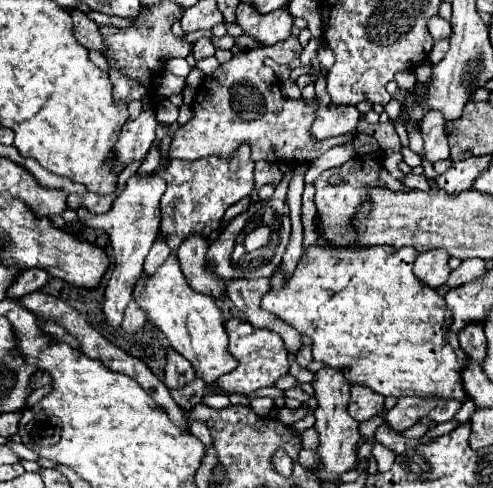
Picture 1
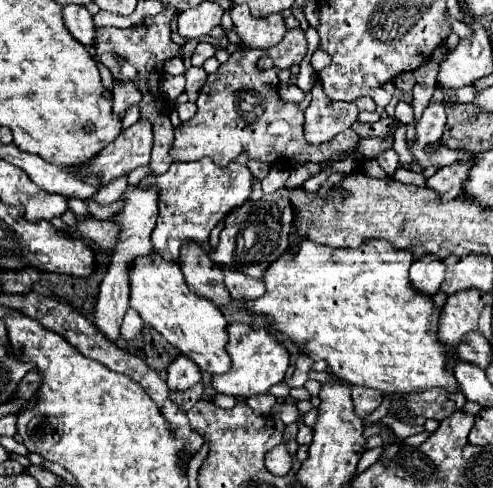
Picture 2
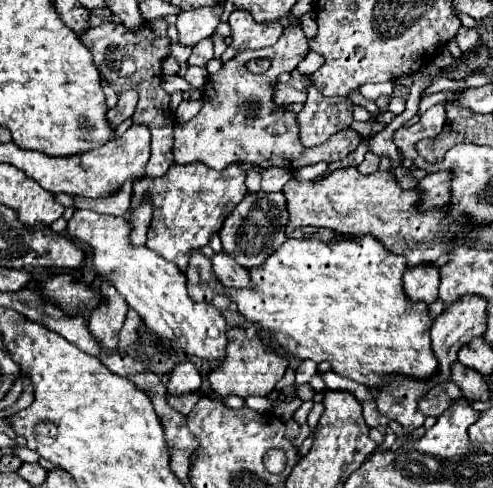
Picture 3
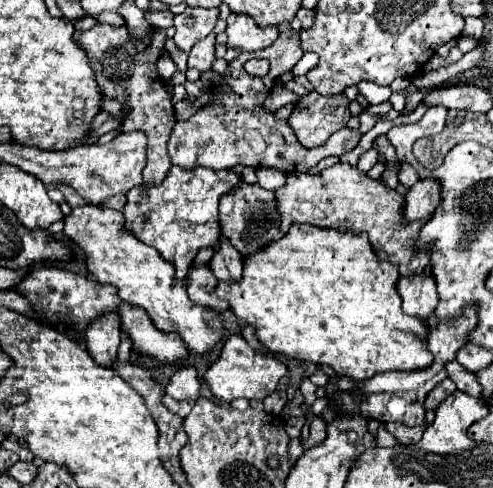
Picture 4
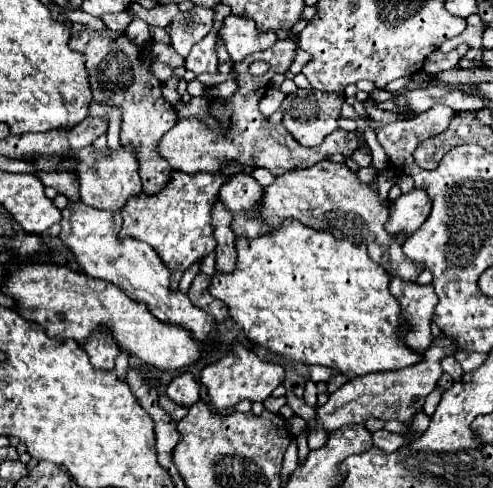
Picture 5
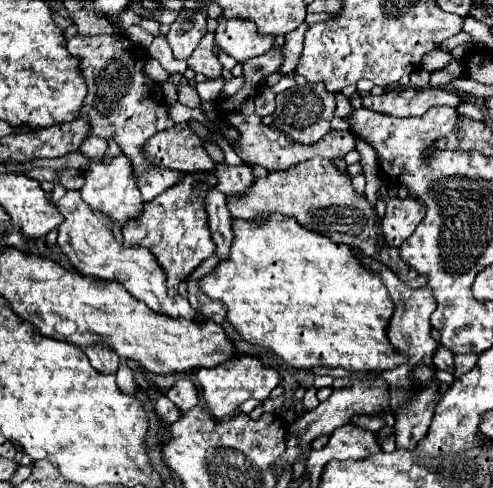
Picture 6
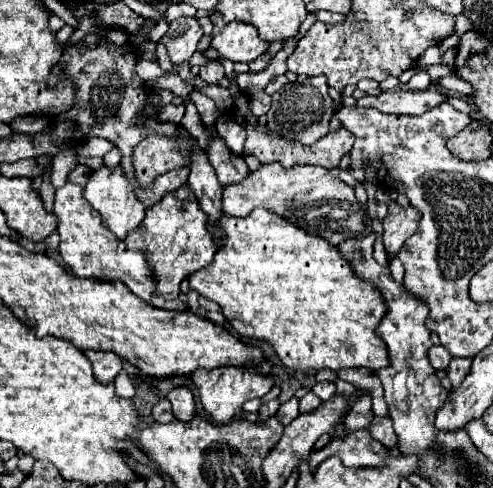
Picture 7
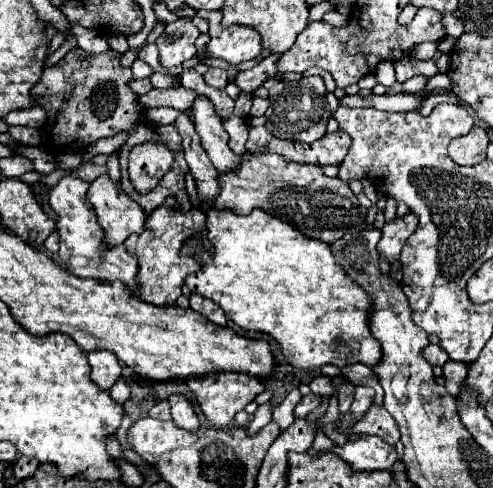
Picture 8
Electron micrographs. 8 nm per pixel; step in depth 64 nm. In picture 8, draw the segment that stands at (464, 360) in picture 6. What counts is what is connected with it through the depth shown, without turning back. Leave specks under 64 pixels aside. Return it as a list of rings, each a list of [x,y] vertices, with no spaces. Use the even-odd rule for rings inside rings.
[[[448,360],[444,366],[444,380],[446,380],[446,390],[452,394],[452,396],[458,396],[460,392],[460,386],[468,374],[468,364],[464,362],[456,362],[456,360]]]

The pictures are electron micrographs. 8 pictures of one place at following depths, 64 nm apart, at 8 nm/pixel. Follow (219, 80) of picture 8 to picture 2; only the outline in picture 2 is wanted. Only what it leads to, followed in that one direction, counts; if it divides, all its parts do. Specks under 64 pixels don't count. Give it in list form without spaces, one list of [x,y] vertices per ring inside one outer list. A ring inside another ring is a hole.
[[[200,42],[200,44],[196,46],[194,54],[192,54],[192,64],[194,64],[194,66],[202,66],[208,58],[214,56],[214,52],[216,52],[216,48],[214,48],[212,44],[208,44],[208,42]]]

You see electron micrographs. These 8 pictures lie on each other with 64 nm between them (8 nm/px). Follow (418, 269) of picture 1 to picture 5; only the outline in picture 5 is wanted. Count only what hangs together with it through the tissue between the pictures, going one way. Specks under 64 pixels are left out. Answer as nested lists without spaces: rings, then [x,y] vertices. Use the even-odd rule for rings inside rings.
[[[392,278],[390,292],[400,302],[404,324],[412,328],[410,332],[406,332],[406,344],[414,352],[426,352],[434,338],[430,334],[430,322],[438,304],[432,284],[422,286],[418,282],[404,282],[400,278]]]

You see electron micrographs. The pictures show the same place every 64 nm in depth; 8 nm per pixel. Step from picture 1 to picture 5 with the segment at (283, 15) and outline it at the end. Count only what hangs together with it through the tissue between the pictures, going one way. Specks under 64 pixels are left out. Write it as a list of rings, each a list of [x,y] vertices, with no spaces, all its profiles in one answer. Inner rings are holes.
[[[228,16],[222,28],[224,46],[232,62],[242,60],[248,54],[270,48],[276,42],[276,32],[260,32],[252,20],[242,16]]]

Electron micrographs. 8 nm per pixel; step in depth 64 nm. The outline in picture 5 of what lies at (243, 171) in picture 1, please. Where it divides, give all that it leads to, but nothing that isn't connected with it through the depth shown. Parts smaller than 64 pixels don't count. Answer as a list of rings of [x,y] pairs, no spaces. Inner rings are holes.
[[[174,170],[166,188],[162,188],[158,196],[146,196],[142,192],[140,196],[132,196],[132,200],[128,200],[124,206],[119,238],[136,238],[150,244],[172,272],[172,290],[176,290],[180,276],[190,264],[214,252],[216,248],[216,240],[212,240],[212,200],[218,200],[224,180],[228,178],[220,172],[198,172],[190,176],[186,172]]]

